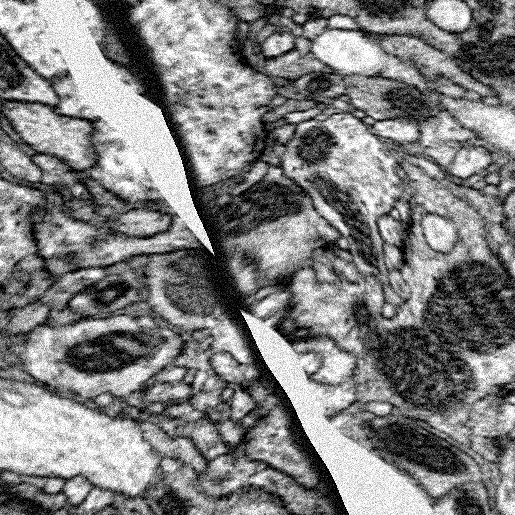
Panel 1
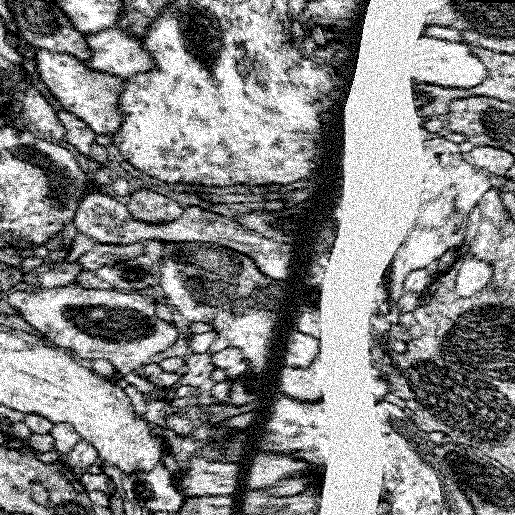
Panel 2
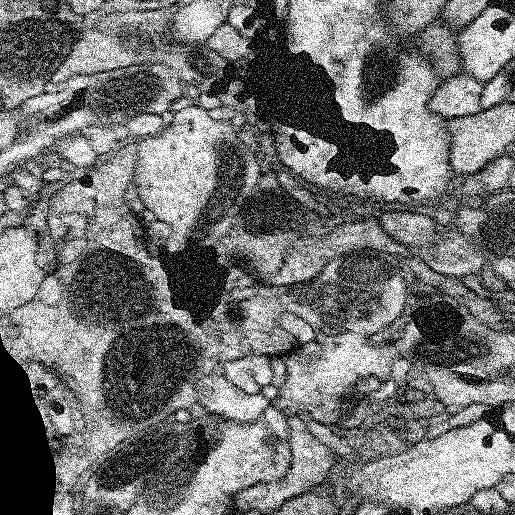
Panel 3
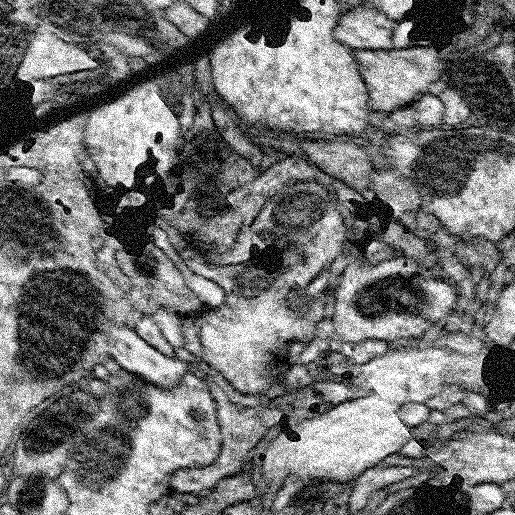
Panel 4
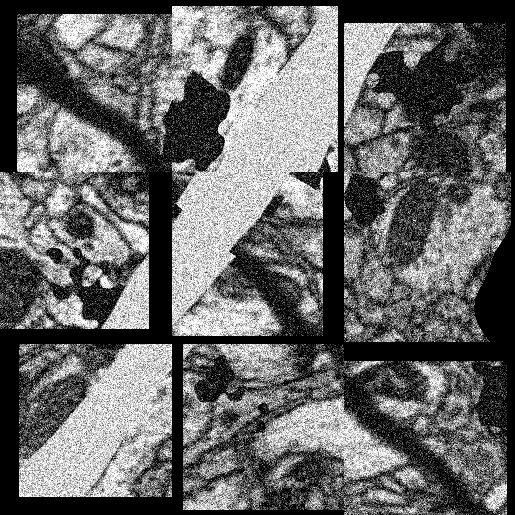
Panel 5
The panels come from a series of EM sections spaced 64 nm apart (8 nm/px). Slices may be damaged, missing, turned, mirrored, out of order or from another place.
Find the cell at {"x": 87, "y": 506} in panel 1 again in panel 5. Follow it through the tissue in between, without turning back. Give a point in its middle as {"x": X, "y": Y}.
{"x": 410, "y": 478}

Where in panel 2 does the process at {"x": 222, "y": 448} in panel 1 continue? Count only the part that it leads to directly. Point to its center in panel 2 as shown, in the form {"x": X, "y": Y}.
{"x": 176, "y": 422}

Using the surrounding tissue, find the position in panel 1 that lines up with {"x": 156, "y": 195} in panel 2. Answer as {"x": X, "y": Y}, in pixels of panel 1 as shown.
{"x": 145, "y": 213}

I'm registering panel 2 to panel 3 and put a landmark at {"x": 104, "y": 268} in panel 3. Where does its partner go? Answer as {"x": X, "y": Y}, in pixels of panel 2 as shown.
{"x": 497, "y": 325}

